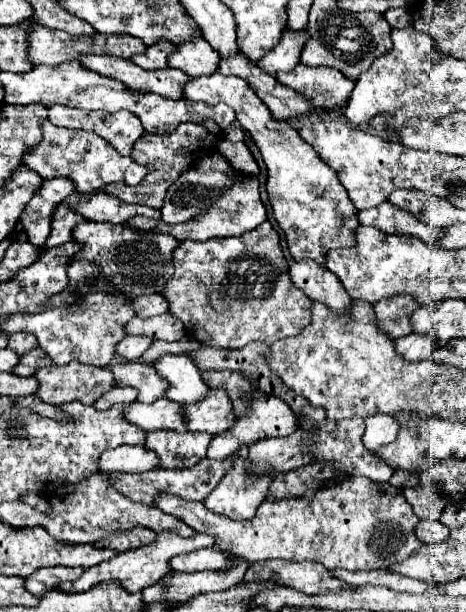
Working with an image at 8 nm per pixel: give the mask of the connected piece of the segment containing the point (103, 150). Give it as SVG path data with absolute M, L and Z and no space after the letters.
M43 121L43 141L27 153L25 165L37 171L43 179L51 177L67 177L75 181L79 193L93 193L105 185L123 181L127 185L137 185L147 169L135 163L131 157L119 155L105 139L91 131L77 131L77 129L63 129L49 121Z

